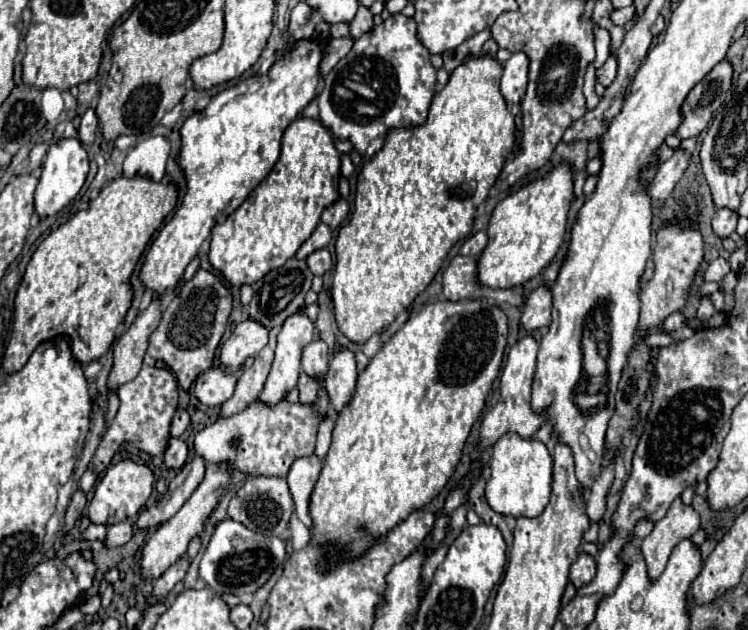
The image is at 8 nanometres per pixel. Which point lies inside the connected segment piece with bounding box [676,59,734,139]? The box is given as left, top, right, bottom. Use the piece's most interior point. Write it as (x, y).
(715, 89)

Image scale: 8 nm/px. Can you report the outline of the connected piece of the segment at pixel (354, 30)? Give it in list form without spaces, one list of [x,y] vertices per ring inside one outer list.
[[[360,5],[358,15],[356,15],[354,21],[350,23],[350,37],[352,37],[352,39],[358,39],[360,35],[368,33],[370,29],[372,29],[372,13],[370,13],[368,7]]]

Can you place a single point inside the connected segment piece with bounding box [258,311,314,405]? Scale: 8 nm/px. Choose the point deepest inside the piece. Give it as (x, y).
(298, 330)

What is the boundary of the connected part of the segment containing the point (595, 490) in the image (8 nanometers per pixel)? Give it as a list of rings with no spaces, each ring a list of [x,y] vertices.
[[[612,461],[600,475],[600,479],[592,485],[588,499],[586,499],[586,515],[590,517],[590,521],[600,521],[604,511],[606,511],[606,493],[614,481],[614,465],[616,461]]]

